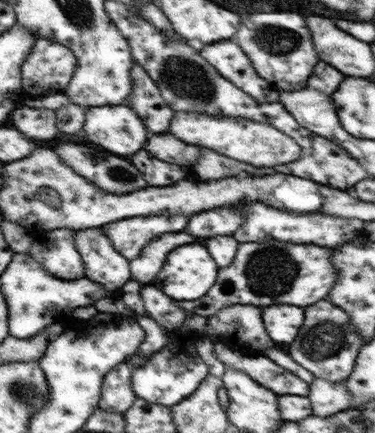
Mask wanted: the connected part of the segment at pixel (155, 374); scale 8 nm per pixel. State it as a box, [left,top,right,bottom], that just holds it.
[131,285,211,406]

